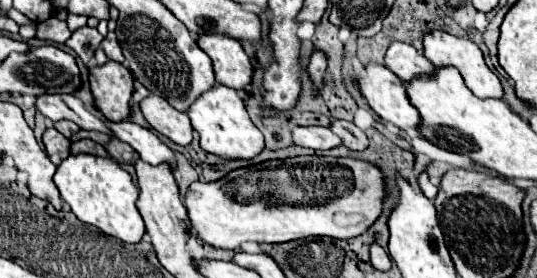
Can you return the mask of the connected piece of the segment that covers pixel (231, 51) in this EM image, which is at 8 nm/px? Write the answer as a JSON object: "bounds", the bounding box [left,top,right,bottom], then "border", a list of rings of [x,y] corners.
{"bounds":[199,34,253,90],"border":[[[201,34],[199,48],[213,60],[215,78],[219,84],[241,90],[251,84],[253,66],[239,40],[223,34]]]}

